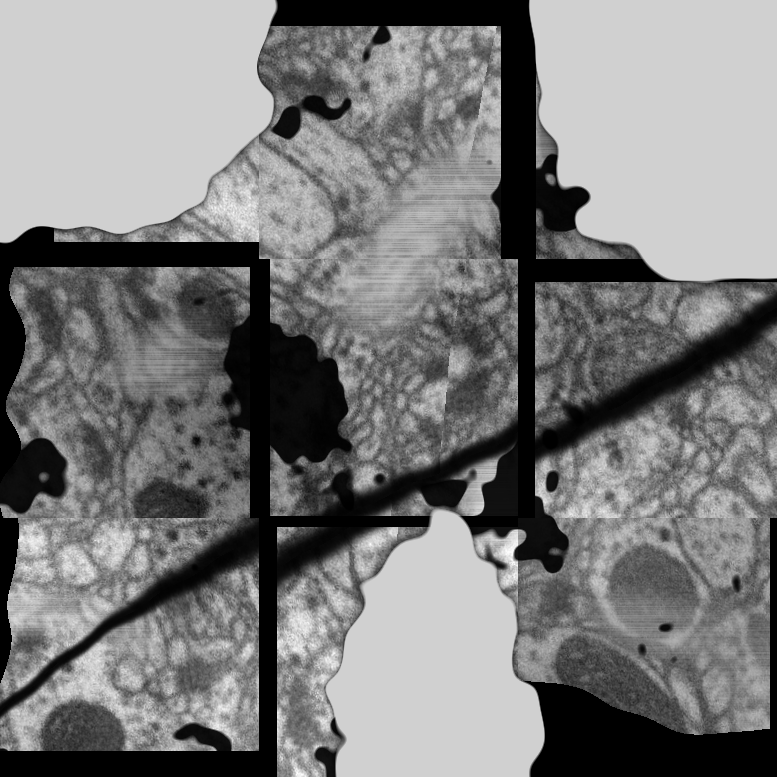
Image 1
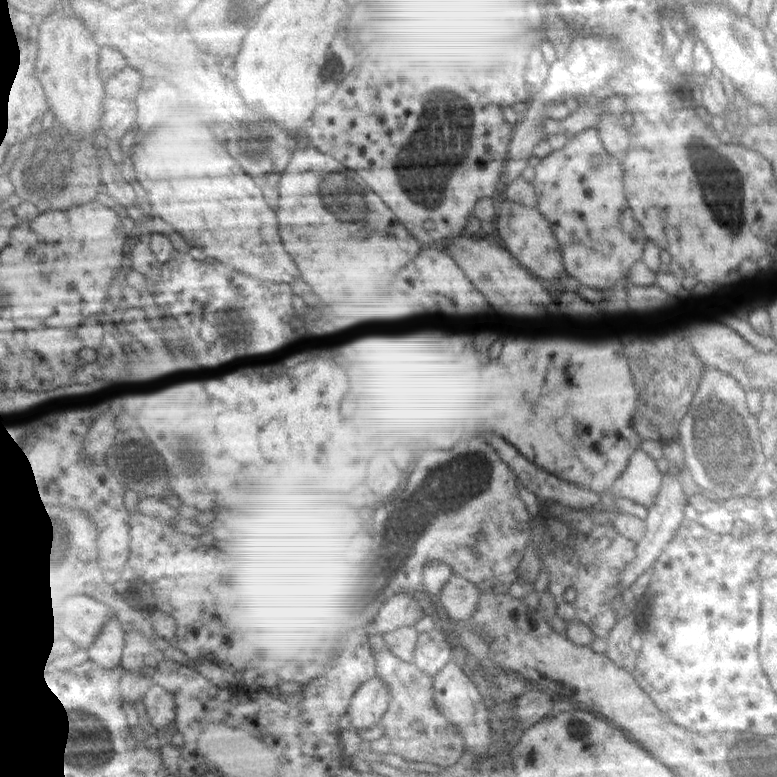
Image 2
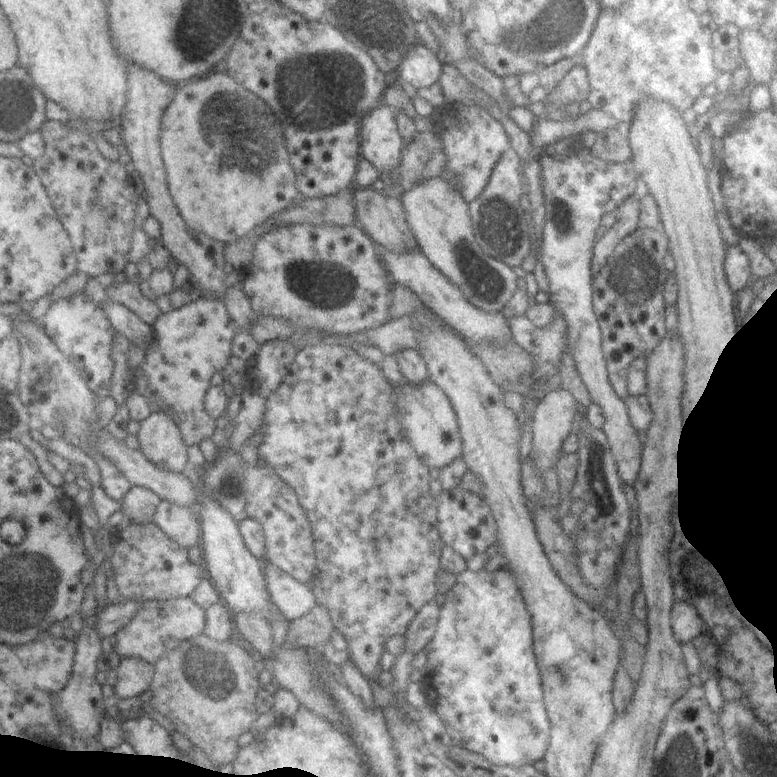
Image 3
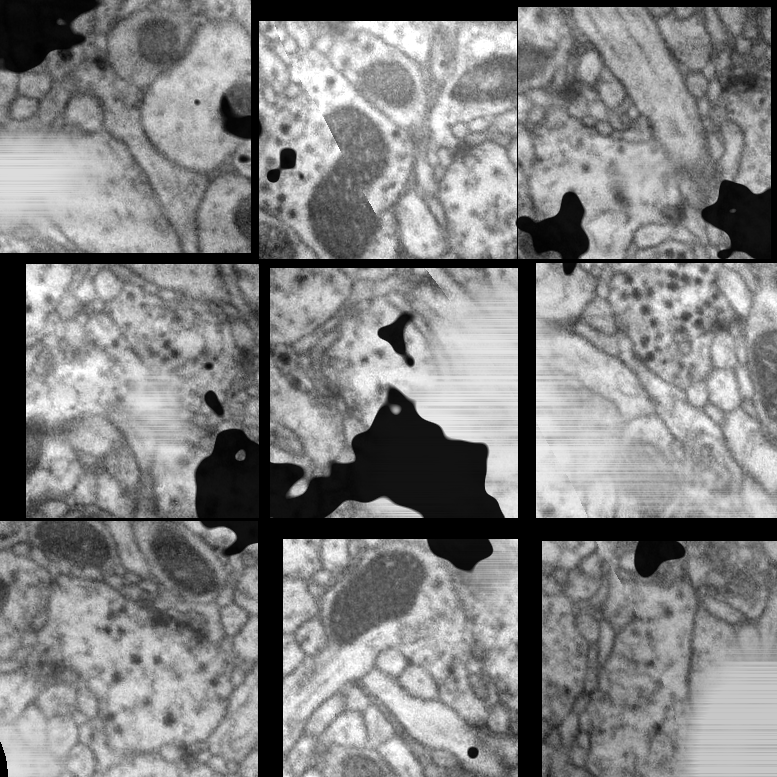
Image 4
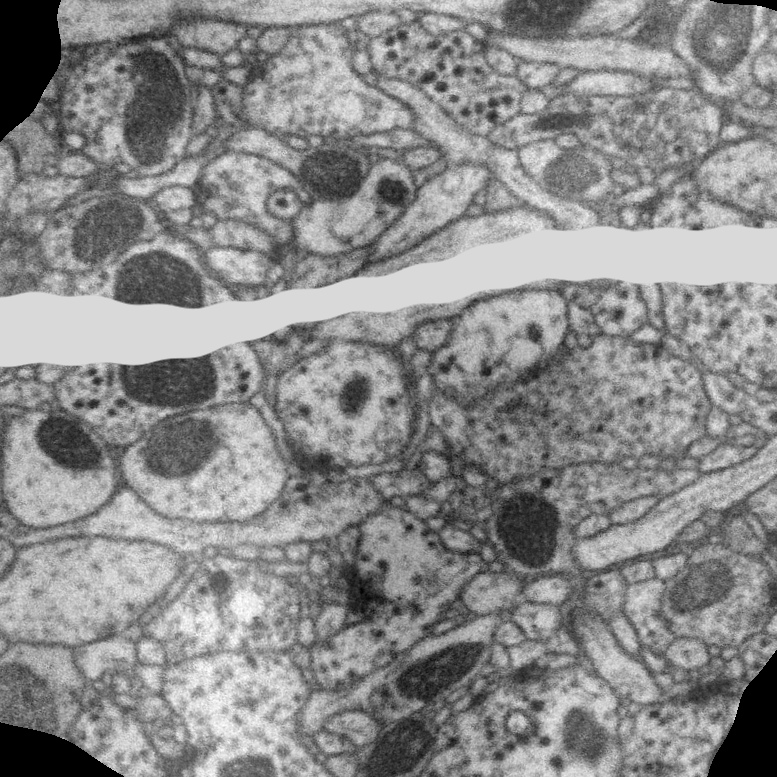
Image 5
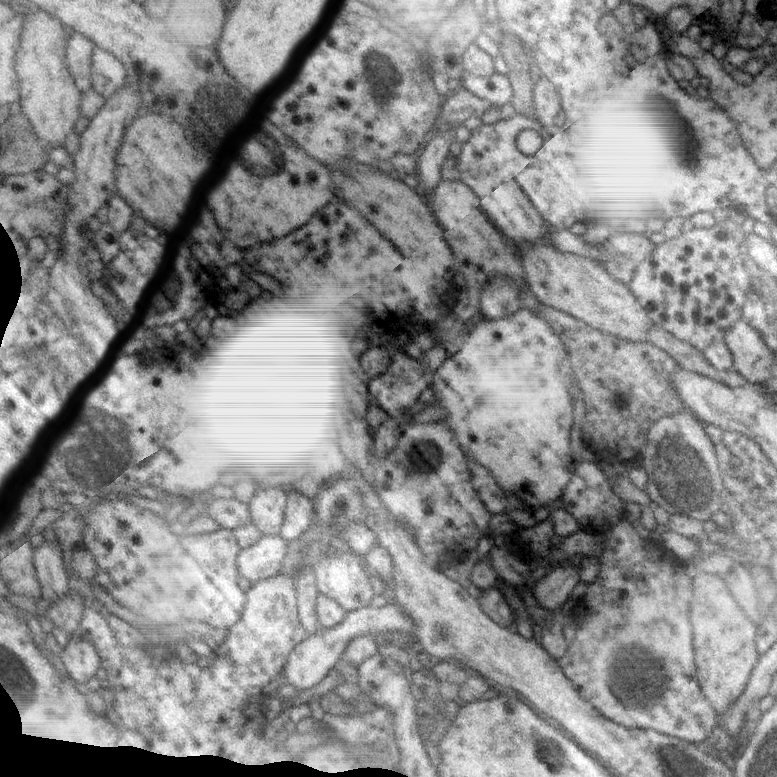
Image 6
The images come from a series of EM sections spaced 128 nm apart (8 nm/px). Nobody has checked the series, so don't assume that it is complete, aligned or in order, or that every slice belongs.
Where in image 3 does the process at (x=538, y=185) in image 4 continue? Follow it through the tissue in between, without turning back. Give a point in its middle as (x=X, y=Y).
(x=578, y=189)

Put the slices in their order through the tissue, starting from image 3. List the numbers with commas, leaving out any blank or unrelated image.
3, 5, 4, 2, 6, 1

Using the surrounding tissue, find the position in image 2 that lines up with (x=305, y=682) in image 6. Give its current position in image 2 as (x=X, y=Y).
(x=379, y=712)

